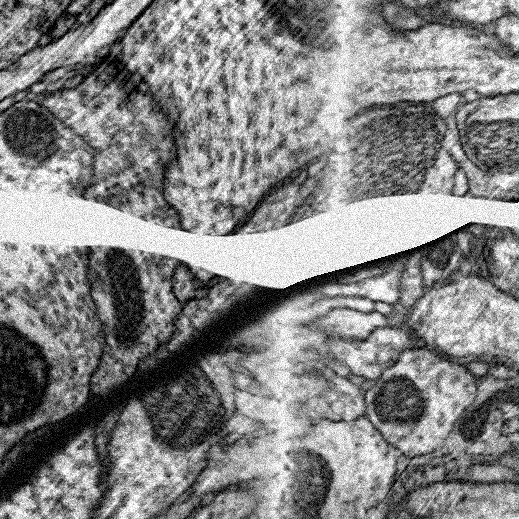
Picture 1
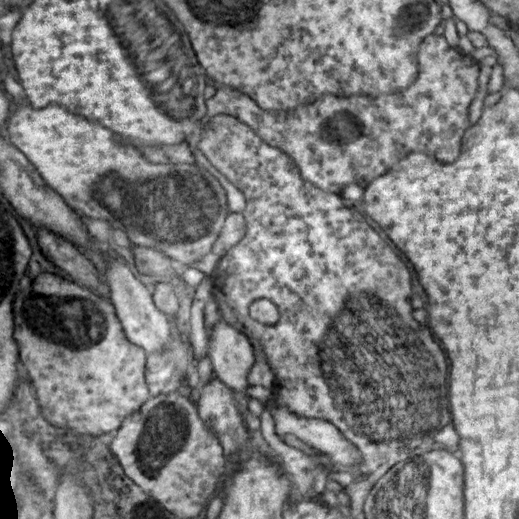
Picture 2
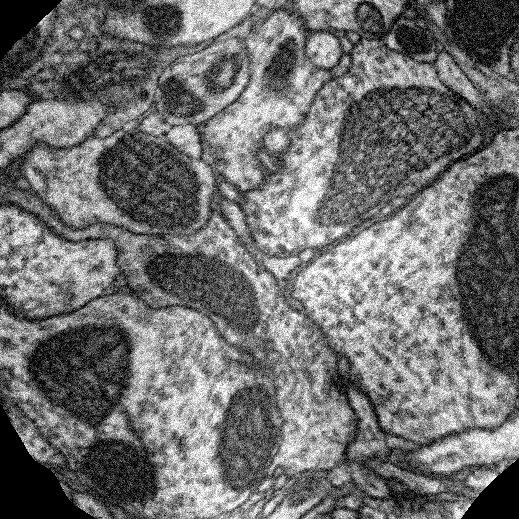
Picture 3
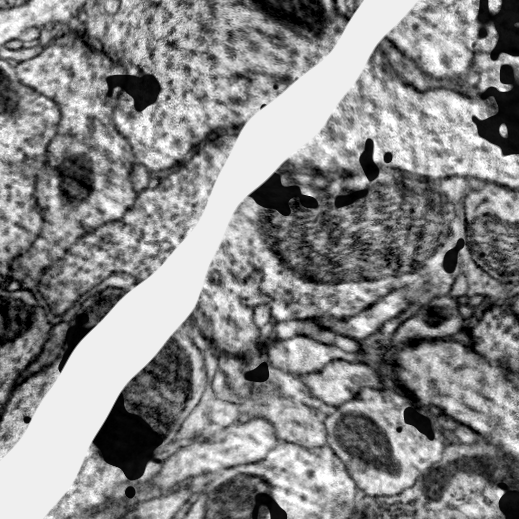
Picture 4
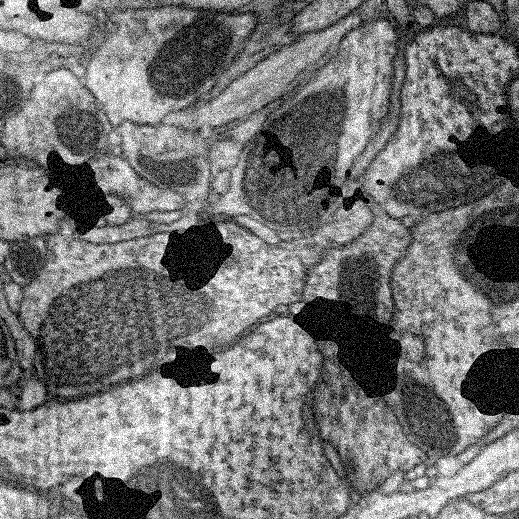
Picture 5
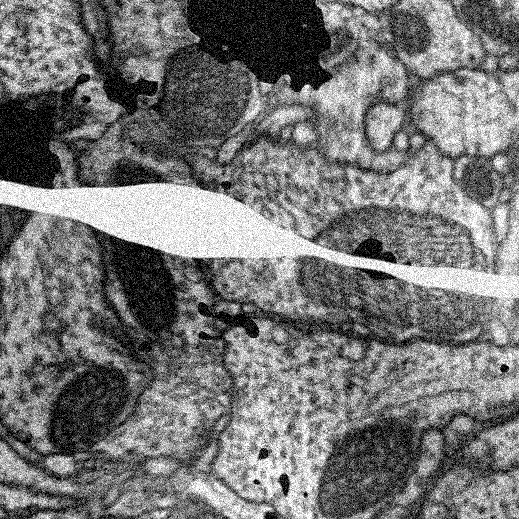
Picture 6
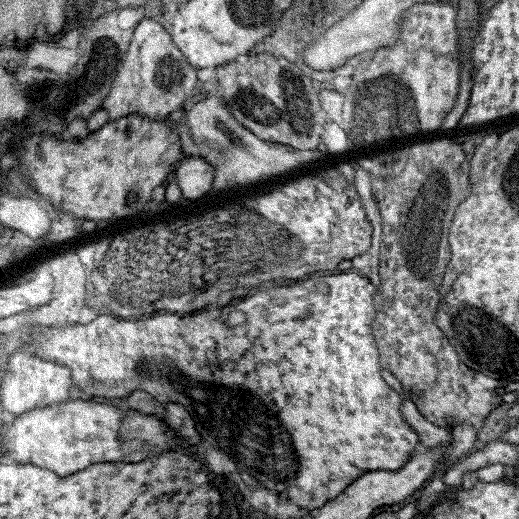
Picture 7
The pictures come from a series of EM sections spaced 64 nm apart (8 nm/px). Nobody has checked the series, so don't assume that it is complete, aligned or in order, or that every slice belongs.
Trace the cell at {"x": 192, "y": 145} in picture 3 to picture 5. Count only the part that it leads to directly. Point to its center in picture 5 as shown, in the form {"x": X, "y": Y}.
{"x": 220, "y": 184}

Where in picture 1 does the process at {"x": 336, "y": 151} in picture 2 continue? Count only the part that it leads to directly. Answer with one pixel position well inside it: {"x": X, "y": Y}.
{"x": 132, "y": 297}

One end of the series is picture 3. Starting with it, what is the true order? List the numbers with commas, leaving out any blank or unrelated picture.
3, 7, 6, 5, 1, 4, 2

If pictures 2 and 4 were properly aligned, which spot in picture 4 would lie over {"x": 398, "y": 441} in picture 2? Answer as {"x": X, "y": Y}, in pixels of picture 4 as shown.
{"x": 441, "y": 233}

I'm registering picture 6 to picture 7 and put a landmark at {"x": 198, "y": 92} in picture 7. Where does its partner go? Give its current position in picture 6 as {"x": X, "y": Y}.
{"x": 381, "y": 40}

